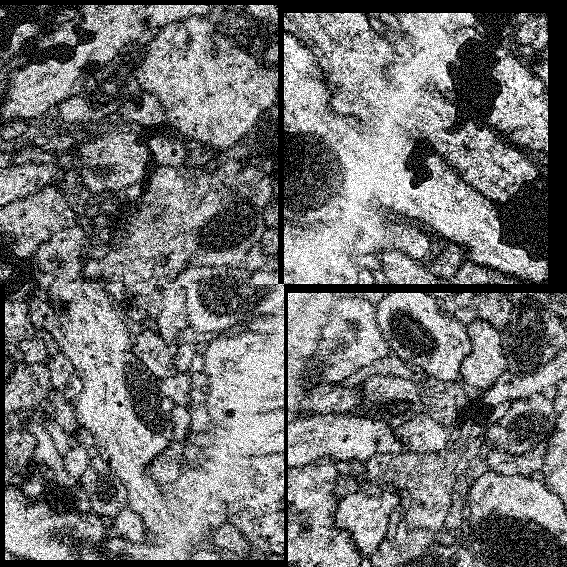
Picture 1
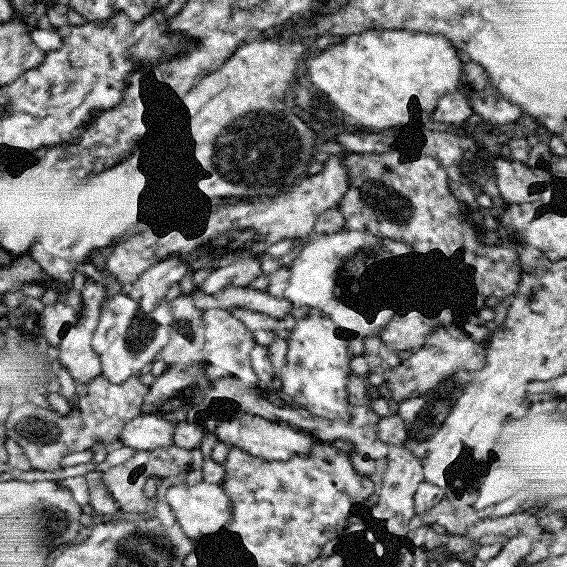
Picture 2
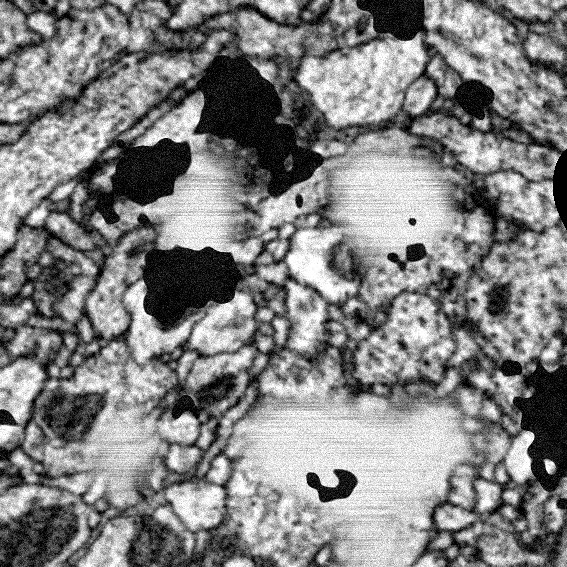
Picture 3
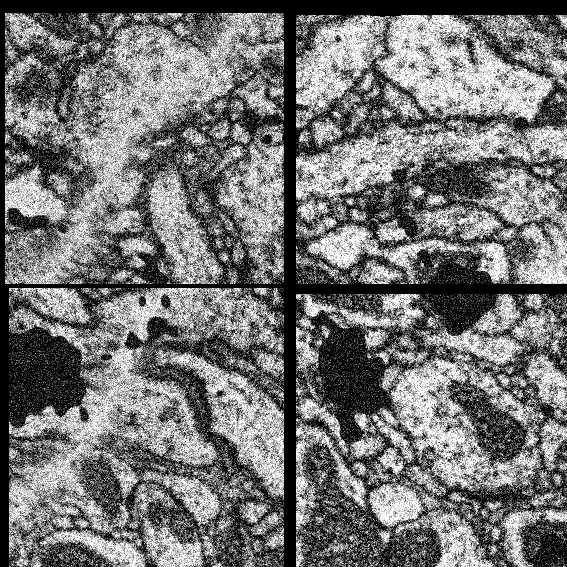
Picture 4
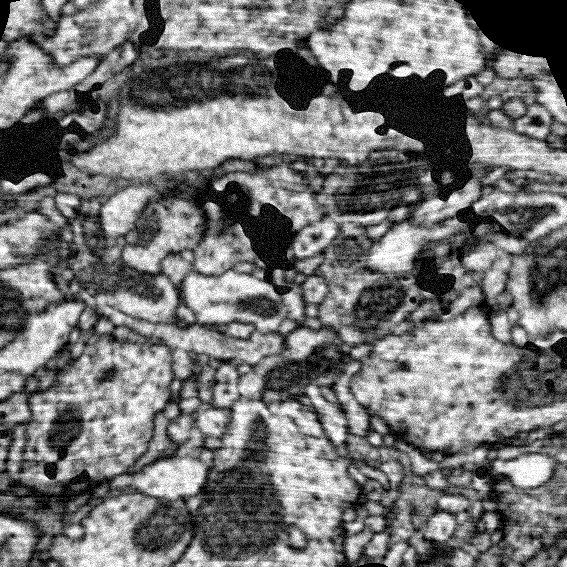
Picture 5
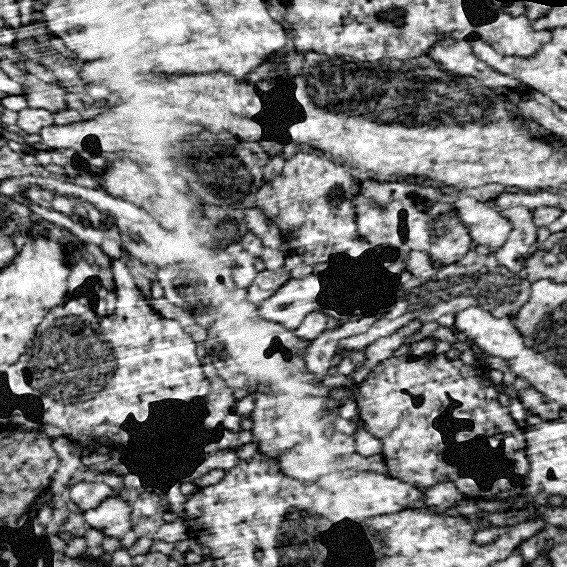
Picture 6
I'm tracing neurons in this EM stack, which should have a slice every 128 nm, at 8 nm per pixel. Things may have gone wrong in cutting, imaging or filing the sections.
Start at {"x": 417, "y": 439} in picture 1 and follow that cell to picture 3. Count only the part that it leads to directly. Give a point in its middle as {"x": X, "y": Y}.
{"x": 180, "y": 427}

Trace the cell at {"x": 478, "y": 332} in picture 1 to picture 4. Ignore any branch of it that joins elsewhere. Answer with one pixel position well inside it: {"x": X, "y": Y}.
{"x": 169, "y": 535}

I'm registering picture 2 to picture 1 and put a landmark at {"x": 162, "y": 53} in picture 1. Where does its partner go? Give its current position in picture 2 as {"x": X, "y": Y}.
{"x": 427, "y": 58}

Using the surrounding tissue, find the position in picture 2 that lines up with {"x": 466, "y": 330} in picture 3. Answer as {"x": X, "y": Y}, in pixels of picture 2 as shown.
{"x": 506, "y": 347}

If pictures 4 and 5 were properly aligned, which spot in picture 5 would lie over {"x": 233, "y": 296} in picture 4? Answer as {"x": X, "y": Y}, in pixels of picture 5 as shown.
{"x": 92, "y": 24}

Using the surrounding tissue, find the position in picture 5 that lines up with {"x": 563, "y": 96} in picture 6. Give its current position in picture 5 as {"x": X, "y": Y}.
{"x": 36, "y": 93}

